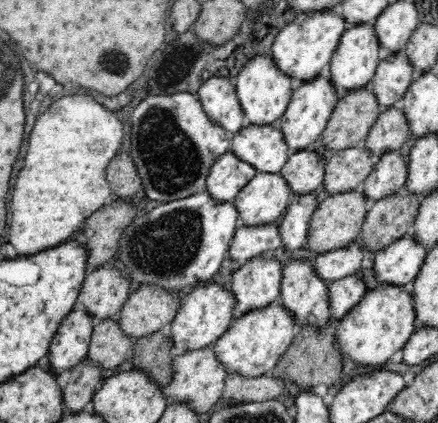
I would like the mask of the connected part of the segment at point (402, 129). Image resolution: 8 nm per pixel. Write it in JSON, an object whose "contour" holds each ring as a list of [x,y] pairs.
{"contour":[[[397,106],[381,112],[377,122],[370,129],[362,146],[370,151],[370,158],[375,164],[386,153],[396,152],[408,138],[406,116]]]}

